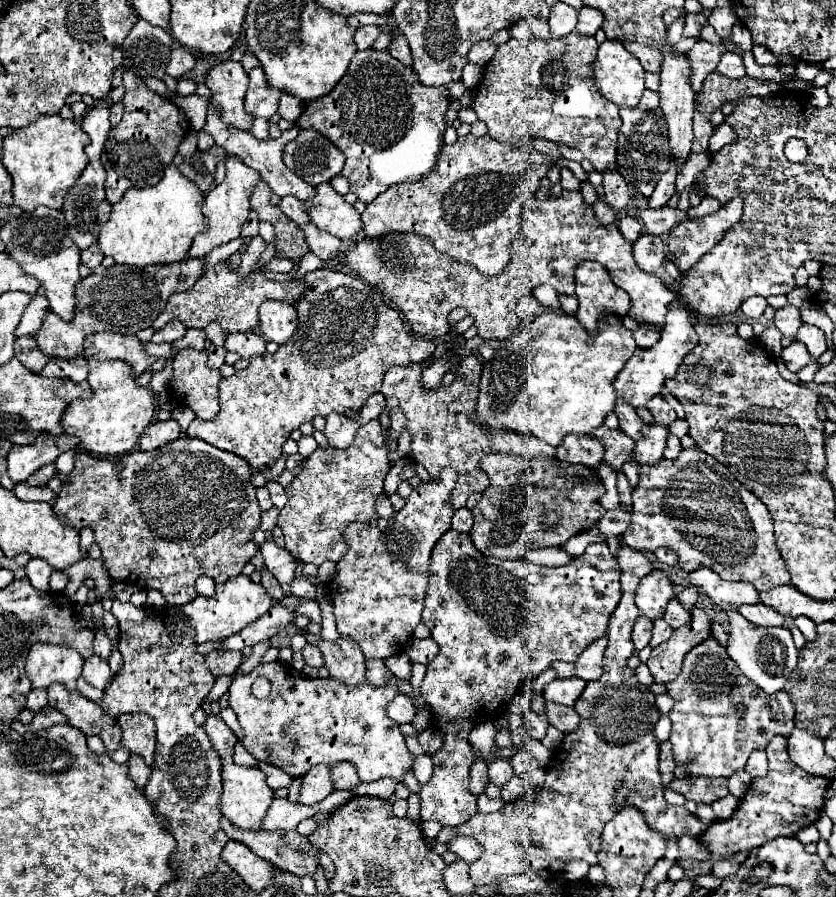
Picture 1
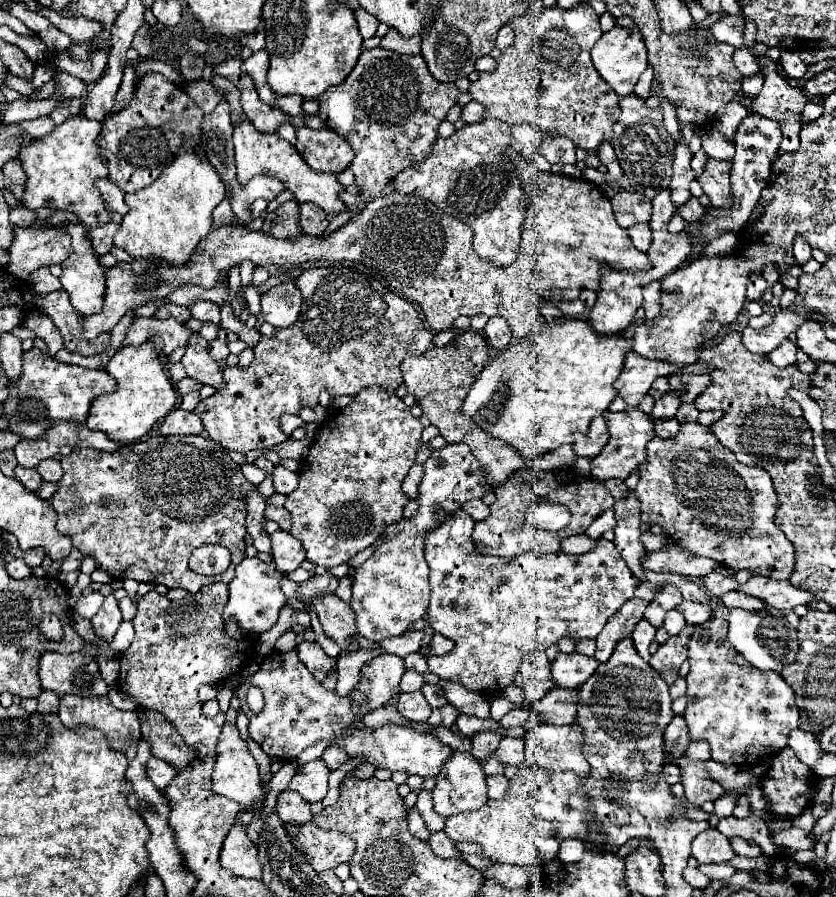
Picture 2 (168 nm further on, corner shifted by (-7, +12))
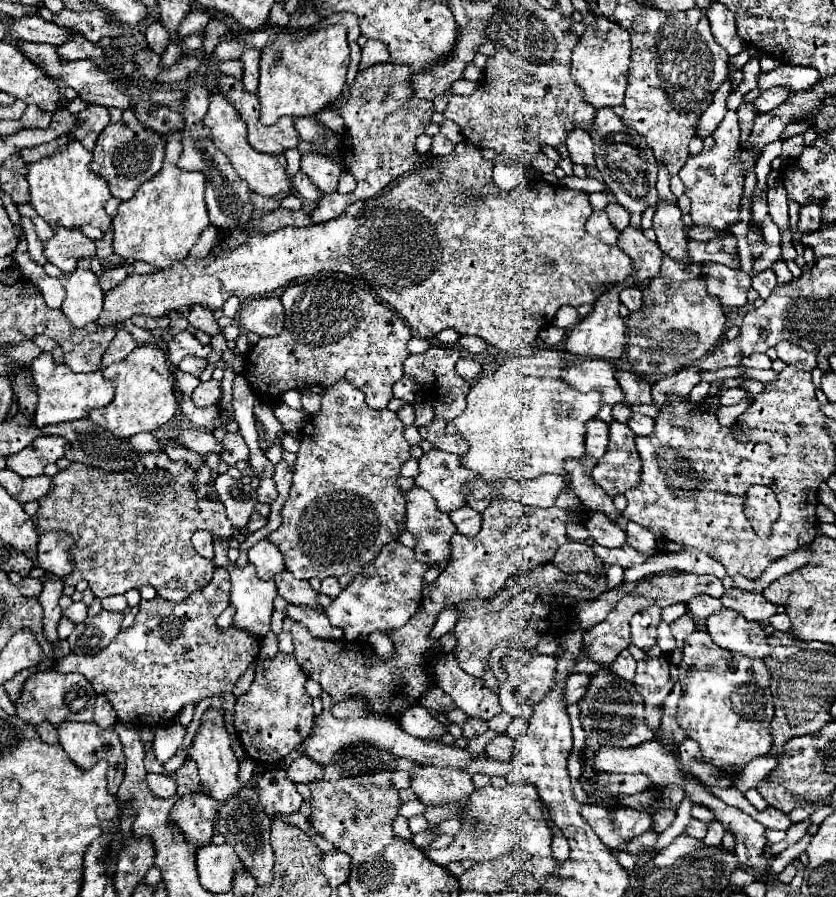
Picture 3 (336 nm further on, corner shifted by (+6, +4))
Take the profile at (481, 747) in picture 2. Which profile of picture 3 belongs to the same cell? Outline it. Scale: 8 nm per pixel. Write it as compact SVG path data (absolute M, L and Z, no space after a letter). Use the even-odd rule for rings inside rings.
M469 717L467 723L465 723L461 729L463 729L463 737L465 737L465 739L475 739L475 737L483 735L489 727L487 727L487 723L485 723L483 719L473 719L473 717Z

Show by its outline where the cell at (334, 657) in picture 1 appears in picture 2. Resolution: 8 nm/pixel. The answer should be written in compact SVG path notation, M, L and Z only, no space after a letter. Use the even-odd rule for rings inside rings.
M332 593L332 595L318 595L312 607L316 609L324 633L340 645L342 653L360 649L360 645L356 645L350 639L356 633L356 623L354 623L354 611L350 609L348 603L344 603L340 597L336 597L336 593Z

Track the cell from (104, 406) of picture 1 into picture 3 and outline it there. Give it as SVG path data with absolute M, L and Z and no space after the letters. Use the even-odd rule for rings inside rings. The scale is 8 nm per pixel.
M141 345L129 353L127 359L111 363L103 369L103 375L115 383L113 401L103 407L89 411L89 419L103 429L109 429L115 437L127 439L137 433L153 433L171 421L177 413L177 399L173 387L173 369L165 359L165 353L153 345Z

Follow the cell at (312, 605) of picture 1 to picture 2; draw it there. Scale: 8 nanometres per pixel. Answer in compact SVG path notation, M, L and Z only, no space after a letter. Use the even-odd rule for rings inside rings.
M316 575L316 577L310 577L306 583L300 585L300 597L304 601L312 601L314 595L318 593L332 593L336 591L340 579L338 577L332 577L332 575Z

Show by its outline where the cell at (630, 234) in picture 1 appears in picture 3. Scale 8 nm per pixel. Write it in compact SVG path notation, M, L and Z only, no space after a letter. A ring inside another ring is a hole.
M609 203L609 205L605 207L605 213L607 213L607 217L611 219L611 223L613 223L613 227L615 227L617 231L623 231L623 229L629 225L631 213L629 213L625 207L621 207L619 203Z

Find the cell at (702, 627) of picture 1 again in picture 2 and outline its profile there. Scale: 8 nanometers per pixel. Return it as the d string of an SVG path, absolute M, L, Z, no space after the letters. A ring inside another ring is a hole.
M686 625L680 635L670 637L668 643L660 645L658 651L648 661L662 675L662 679L668 685L672 685L678 679L678 669L684 663L684 659L688 657L688 641L690 641L692 631L694 631L694 627Z

